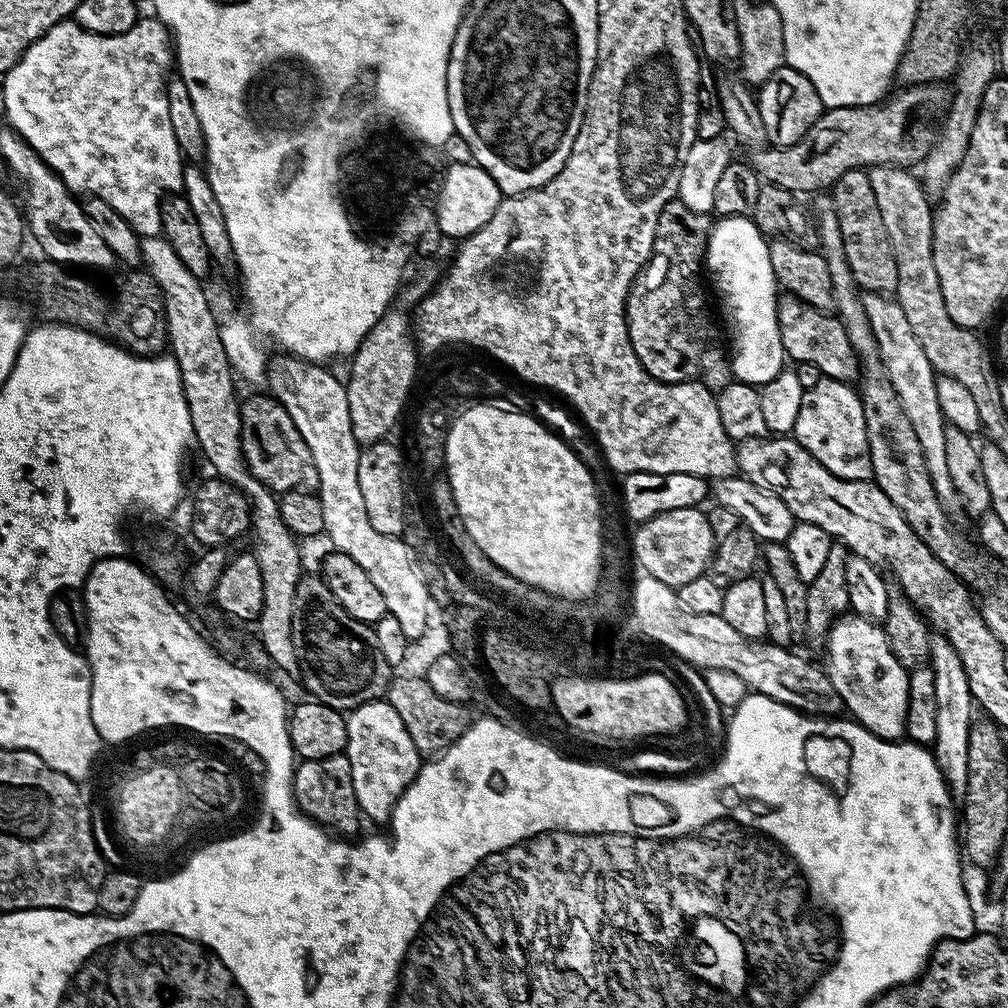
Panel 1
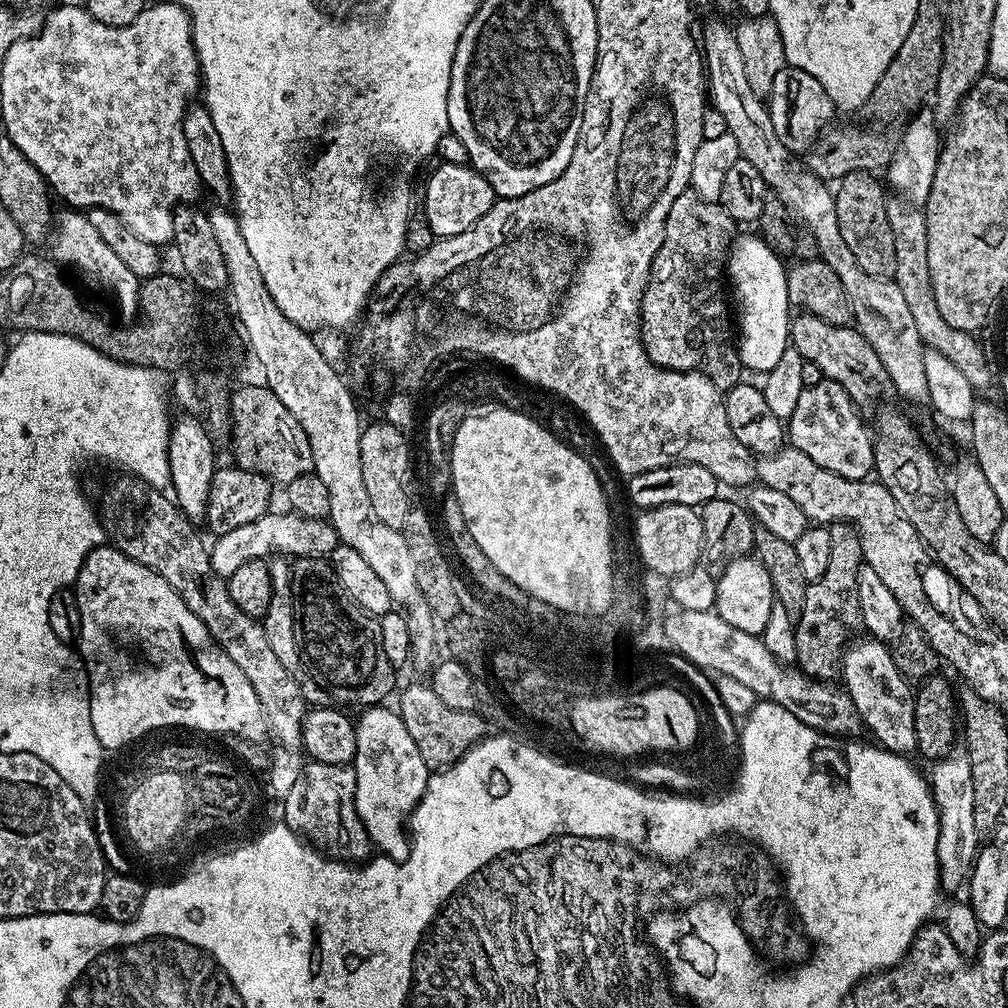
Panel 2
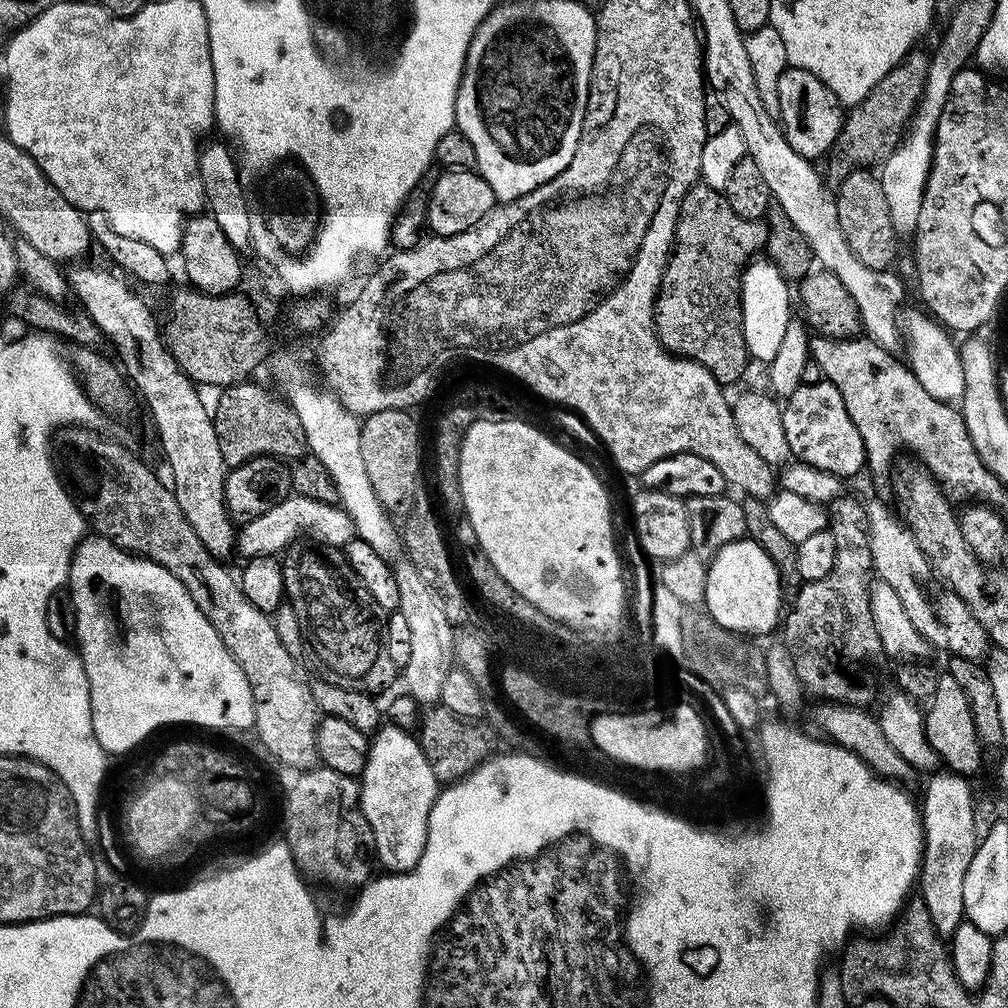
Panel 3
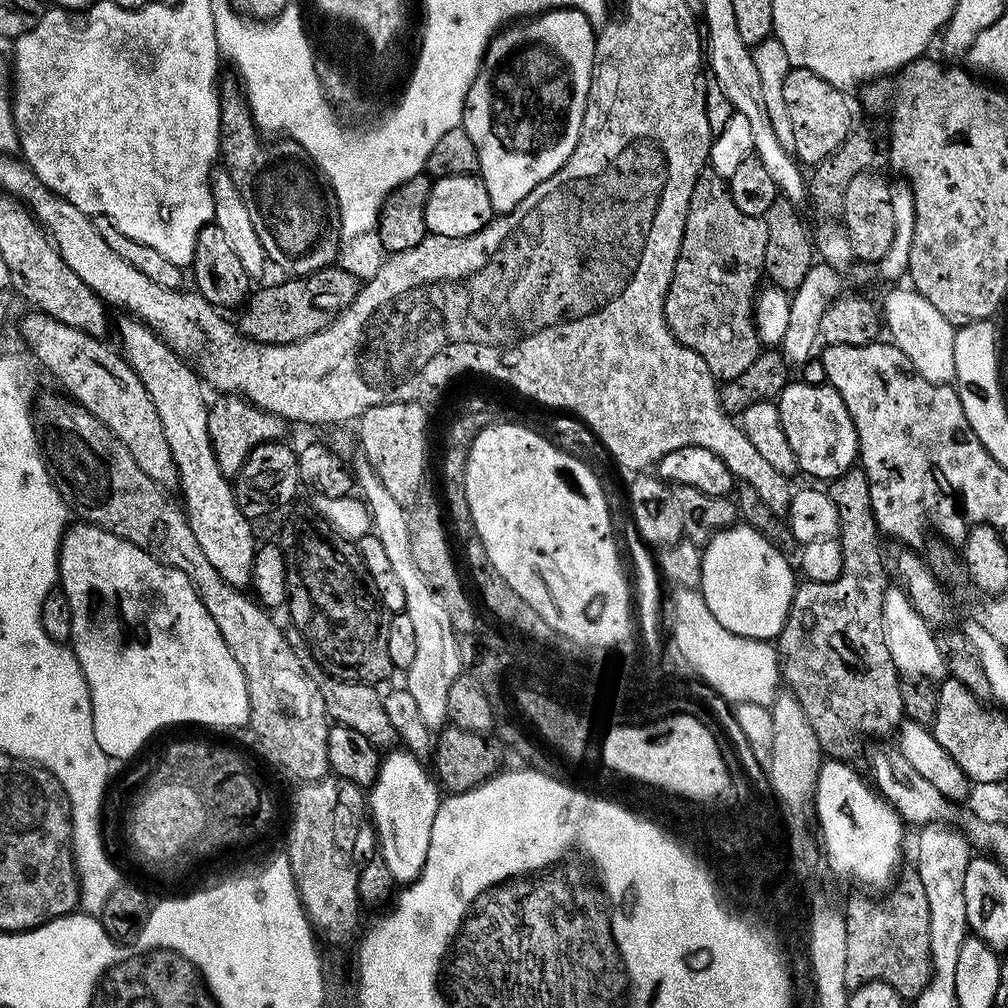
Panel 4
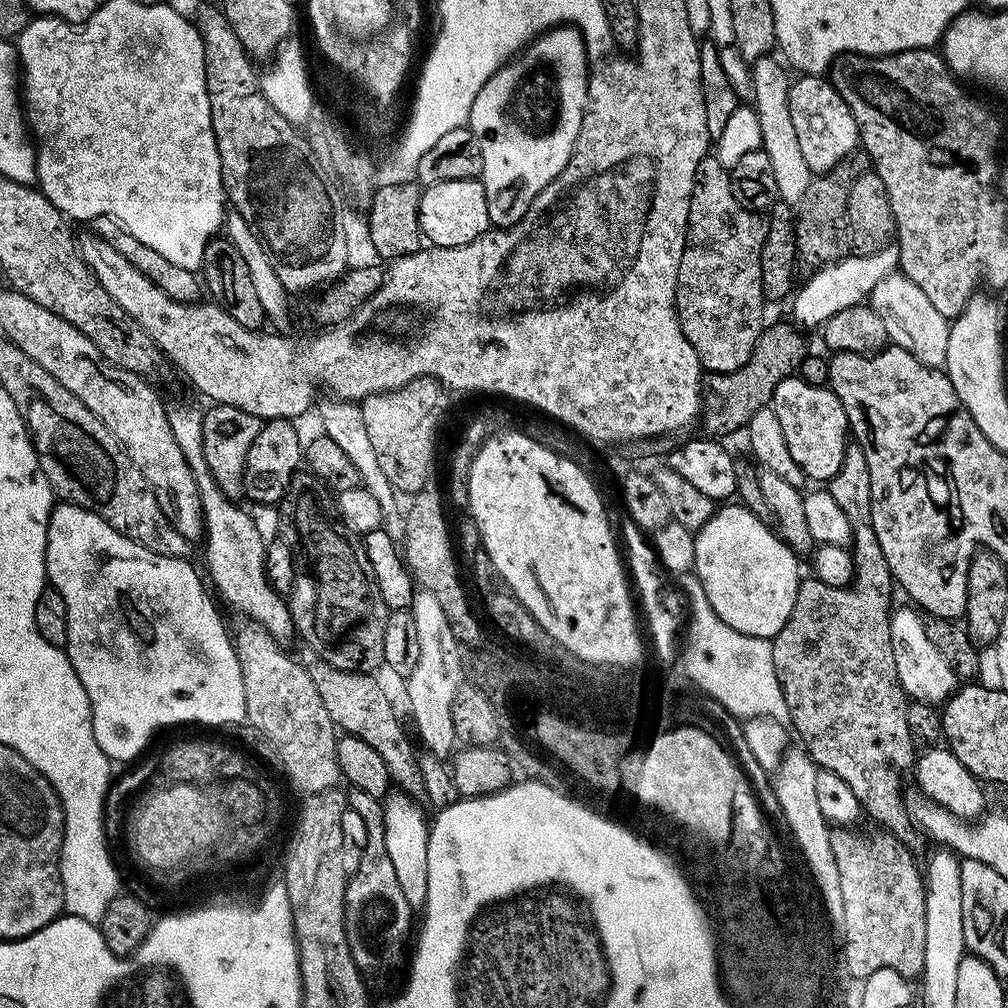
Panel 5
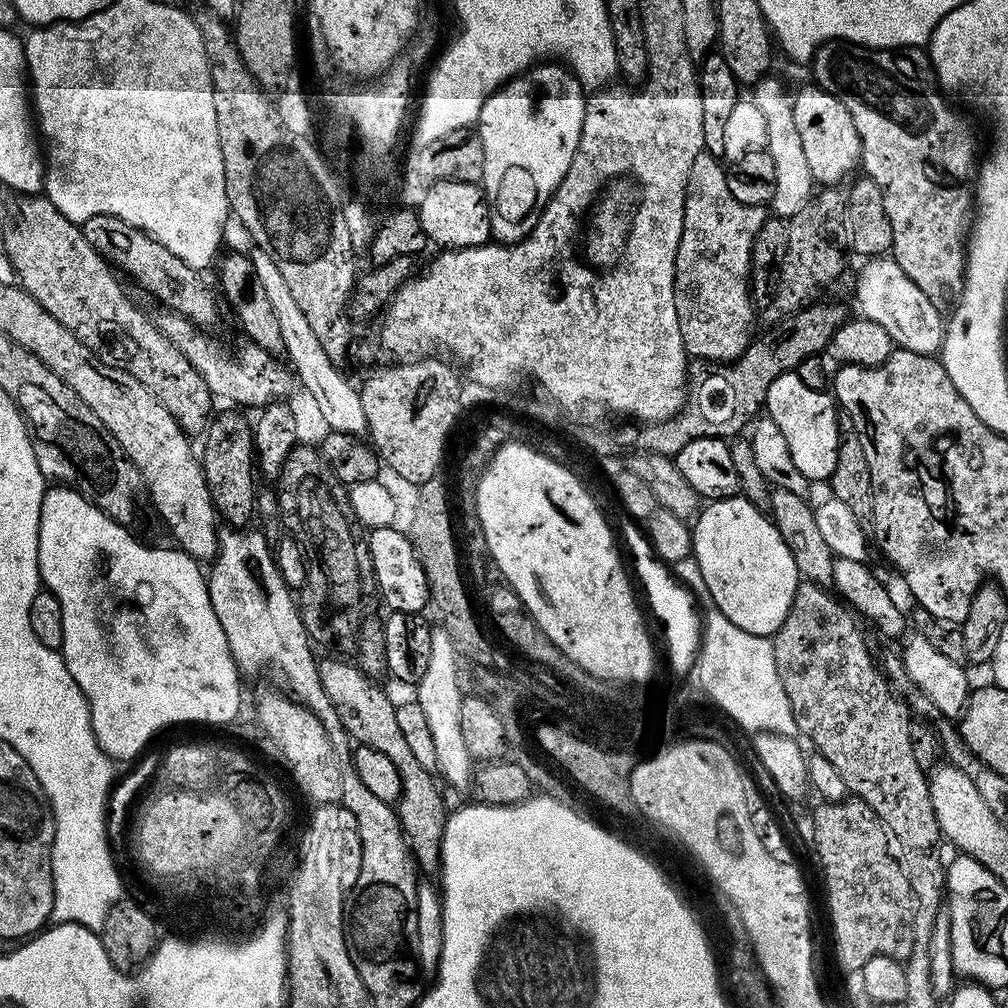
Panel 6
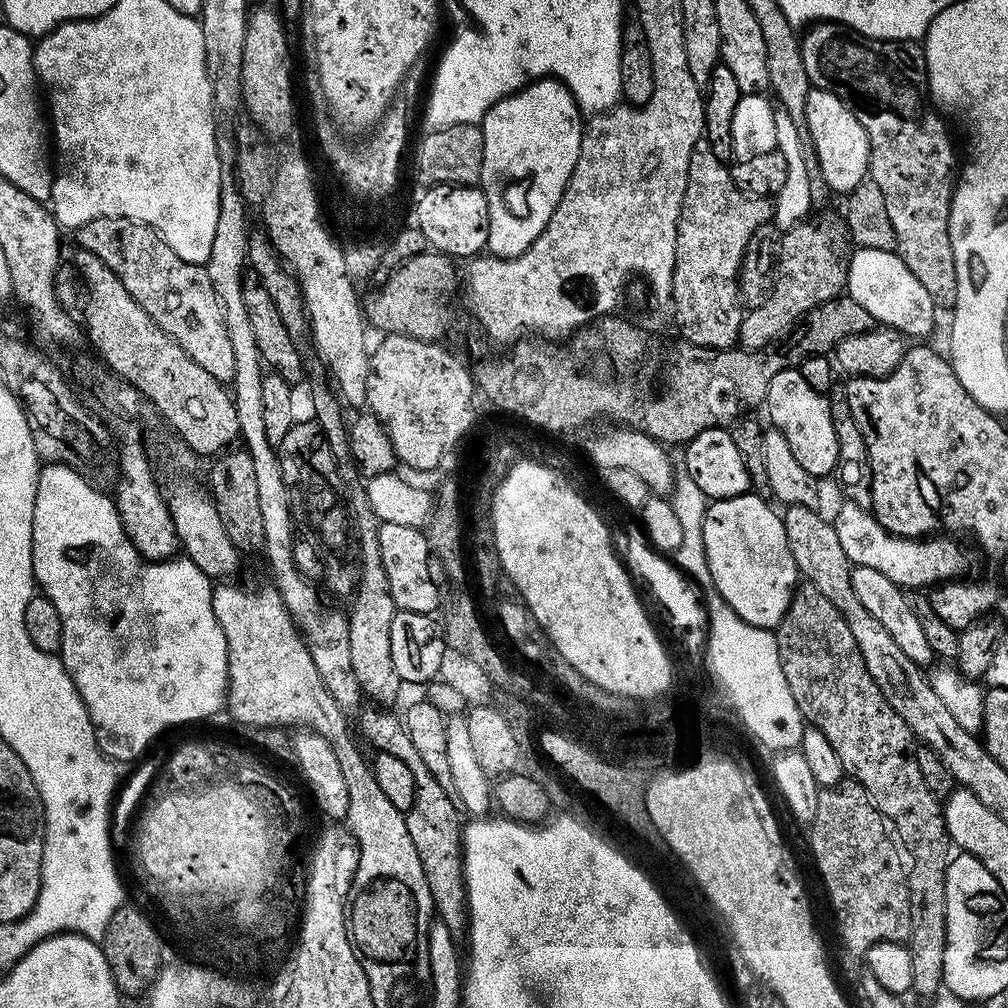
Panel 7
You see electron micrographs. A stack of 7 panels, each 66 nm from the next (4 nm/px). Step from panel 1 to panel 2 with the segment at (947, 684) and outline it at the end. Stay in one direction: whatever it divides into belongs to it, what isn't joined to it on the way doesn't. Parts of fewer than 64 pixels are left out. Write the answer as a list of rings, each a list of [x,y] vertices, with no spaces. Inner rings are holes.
[[[964,750],[949,751],[931,765],[930,787],[938,810],[940,829],[938,830],[938,862],[940,882],[945,893],[956,892],[965,887],[976,863],[976,853],[982,844],[982,834],[974,824],[974,787],[971,763]]]

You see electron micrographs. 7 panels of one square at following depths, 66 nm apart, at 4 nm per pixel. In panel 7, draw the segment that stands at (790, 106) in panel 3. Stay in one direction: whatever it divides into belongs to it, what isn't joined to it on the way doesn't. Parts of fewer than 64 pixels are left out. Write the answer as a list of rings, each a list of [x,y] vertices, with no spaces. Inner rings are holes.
[[[813,88],[806,98],[803,127],[811,148],[818,154],[818,166],[822,166],[822,178],[826,178],[829,193],[850,193],[854,186],[866,179],[870,162],[868,131],[862,126],[862,122],[858,122],[858,118],[854,118],[850,106],[846,106],[842,98],[821,88]]]

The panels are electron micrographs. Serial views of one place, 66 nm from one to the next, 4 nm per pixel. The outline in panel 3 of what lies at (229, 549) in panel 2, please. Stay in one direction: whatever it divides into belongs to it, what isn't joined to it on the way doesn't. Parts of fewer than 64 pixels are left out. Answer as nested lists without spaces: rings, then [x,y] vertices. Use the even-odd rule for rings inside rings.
[[[290,494],[282,502],[278,502],[274,506],[270,506],[270,510],[266,510],[266,514],[258,514],[258,518],[254,518],[250,522],[239,525],[236,534],[235,551],[241,552],[244,558],[253,556],[276,556],[285,550],[293,547],[297,543],[299,536],[309,536],[309,541],[317,542],[325,547],[343,548],[355,537],[355,528],[352,519],[345,514],[344,509],[339,505],[326,504],[305,496]]]

